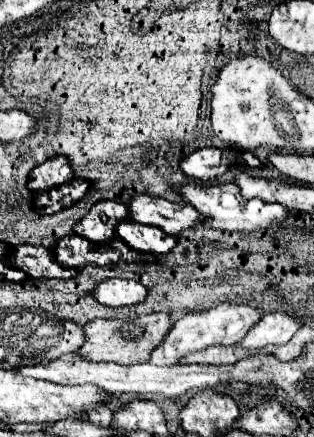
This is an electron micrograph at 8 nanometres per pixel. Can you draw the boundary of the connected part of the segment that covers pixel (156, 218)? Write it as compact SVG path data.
M148 194L132 196L128 204L128 212L130 212L130 220L158 226L166 234L174 234L174 236L200 222L200 214L196 214L192 206L174 204L164 198L154 198Z

